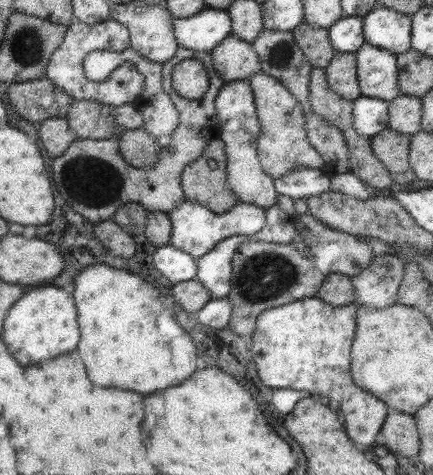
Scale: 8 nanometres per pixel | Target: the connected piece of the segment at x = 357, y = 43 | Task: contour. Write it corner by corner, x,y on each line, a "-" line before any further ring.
343,16
327,32
335,52
354,53
365,42
359,17

